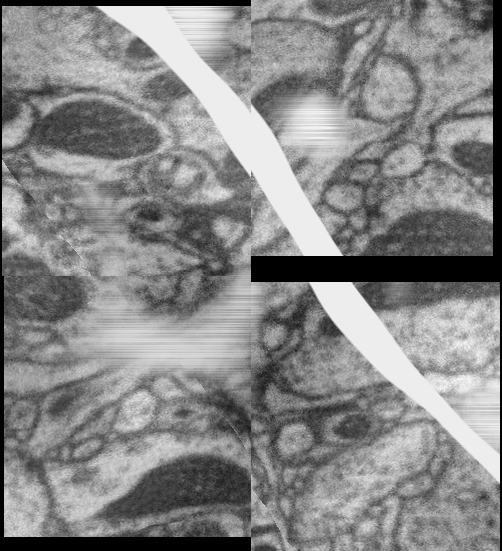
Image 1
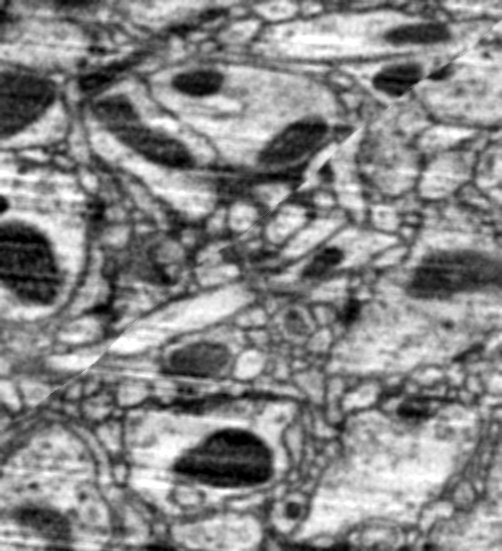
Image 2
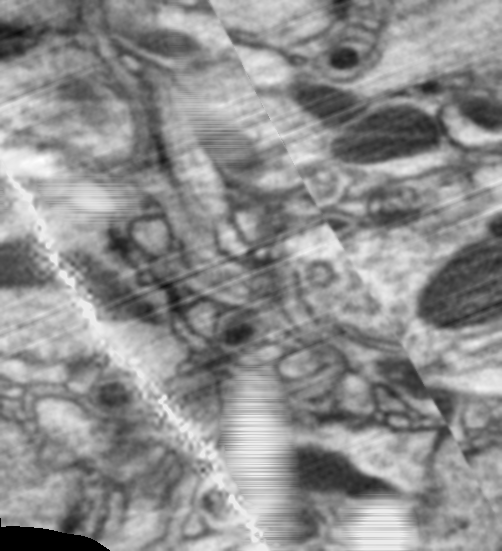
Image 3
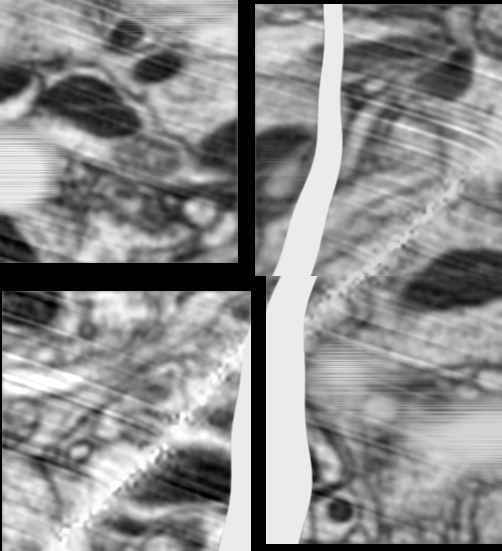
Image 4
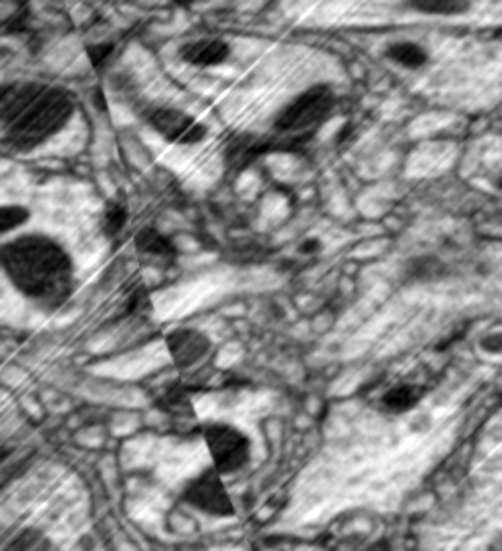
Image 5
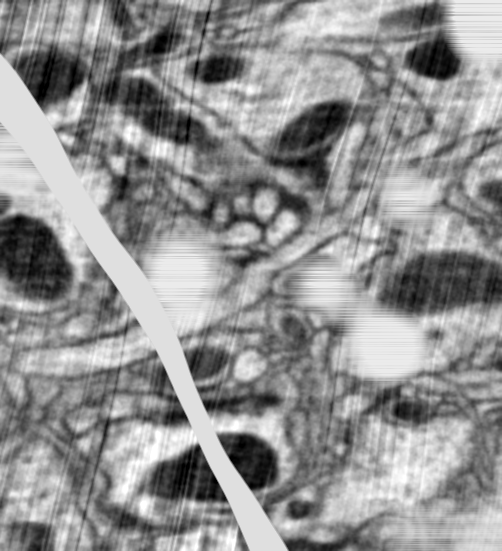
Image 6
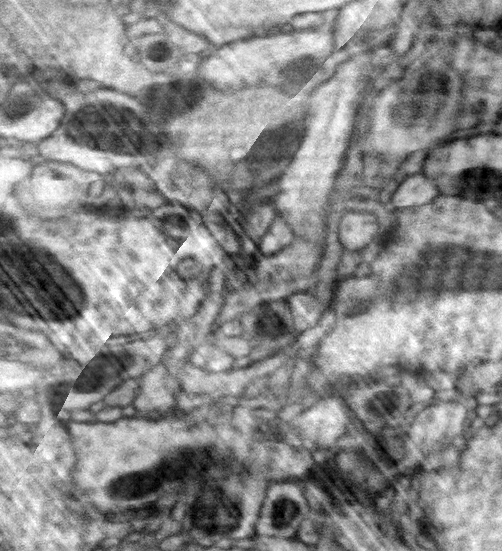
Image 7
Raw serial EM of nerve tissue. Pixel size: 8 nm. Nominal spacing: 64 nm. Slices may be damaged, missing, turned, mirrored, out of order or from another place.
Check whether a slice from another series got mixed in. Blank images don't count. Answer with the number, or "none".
none

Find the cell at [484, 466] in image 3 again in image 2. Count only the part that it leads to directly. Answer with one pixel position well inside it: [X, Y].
[43, 524]

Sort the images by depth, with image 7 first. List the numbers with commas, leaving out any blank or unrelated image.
7, 3, 1, 4, 6, 2, 5

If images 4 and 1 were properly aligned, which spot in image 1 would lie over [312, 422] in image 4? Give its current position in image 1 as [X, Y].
[241, 421]

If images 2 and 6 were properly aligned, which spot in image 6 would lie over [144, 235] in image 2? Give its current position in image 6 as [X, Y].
[175, 214]

